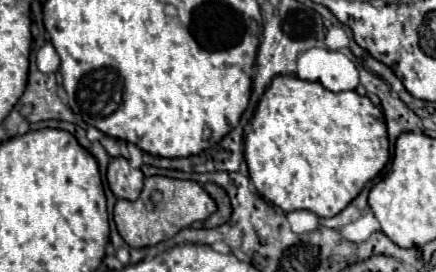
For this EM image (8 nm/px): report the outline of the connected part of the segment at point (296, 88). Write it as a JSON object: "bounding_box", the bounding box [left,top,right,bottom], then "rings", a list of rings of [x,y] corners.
{"bounding_box":[245,76,389,218],"rings":[[[297,76],[273,78],[255,110],[251,132],[245,136],[245,160],[257,192],[283,212],[311,210],[331,218],[339,214],[389,162],[387,124],[379,106],[355,90],[331,92],[319,82]]]}

